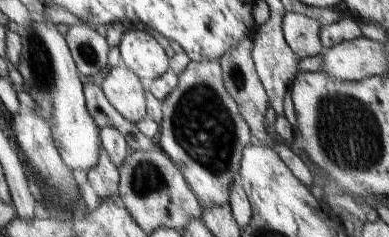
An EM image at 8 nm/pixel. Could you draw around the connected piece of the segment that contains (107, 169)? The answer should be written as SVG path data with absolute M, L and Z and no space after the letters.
M100 147L100 155L98 155L98 163L94 169L90 169L87 173L88 181L92 185L95 193L101 199L108 199L119 193L120 174L119 168L110 161L108 153Z

